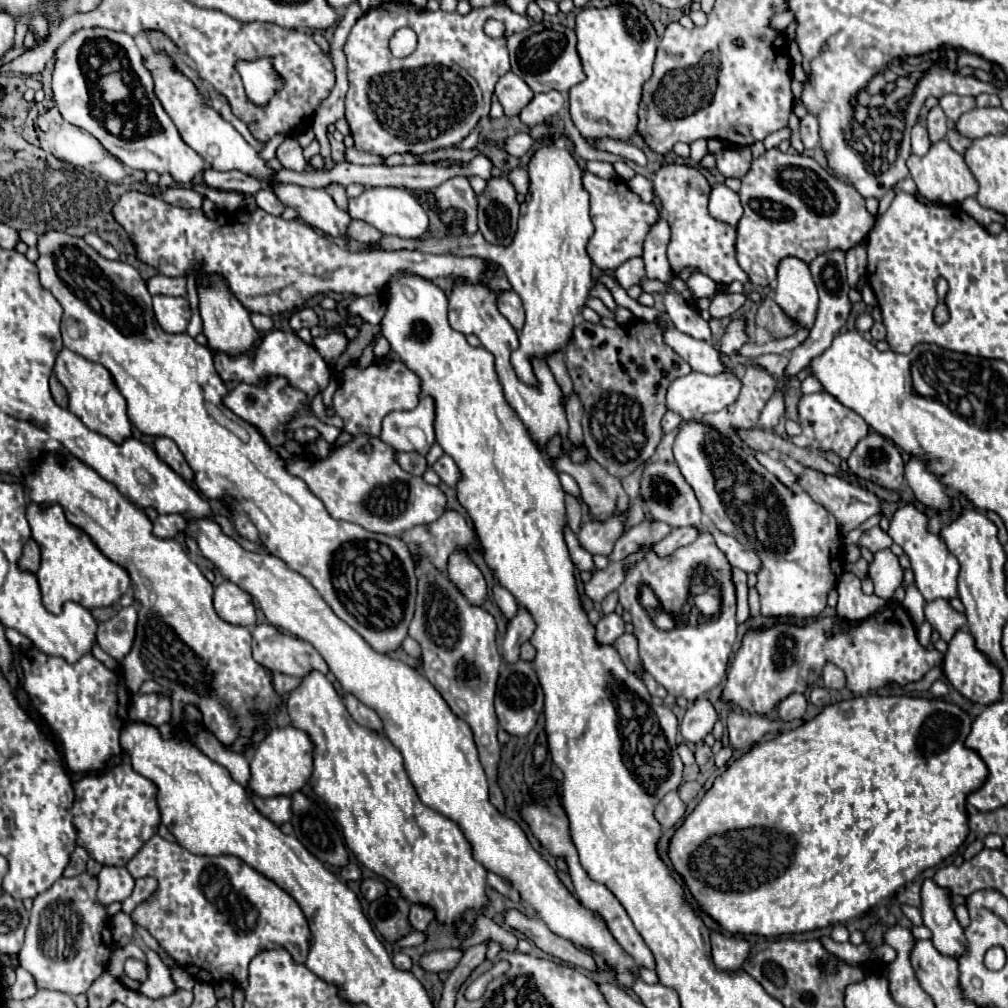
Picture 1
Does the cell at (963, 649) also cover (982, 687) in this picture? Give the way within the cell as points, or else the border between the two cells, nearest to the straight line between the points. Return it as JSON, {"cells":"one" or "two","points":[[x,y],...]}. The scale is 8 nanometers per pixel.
{"cells":"one","points":[[979,666],[979,681]]}

